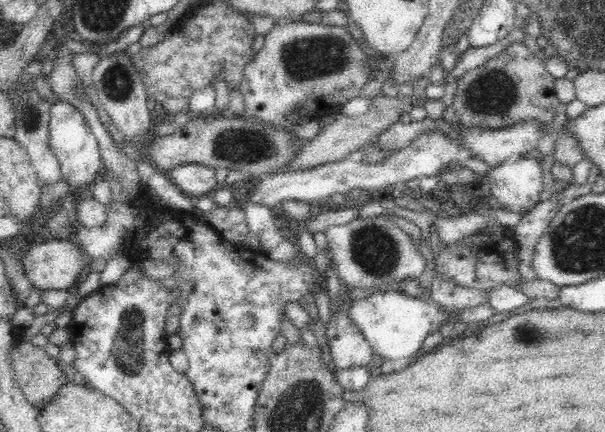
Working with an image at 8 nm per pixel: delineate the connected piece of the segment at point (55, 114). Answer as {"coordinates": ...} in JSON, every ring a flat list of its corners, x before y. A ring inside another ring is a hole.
{"coordinates":[[59,99,50,105,49,145,55,158,59,160,61,180,69,185,69,188,79,189,83,186,87,189,103,167,98,141,85,116,71,104]]}

